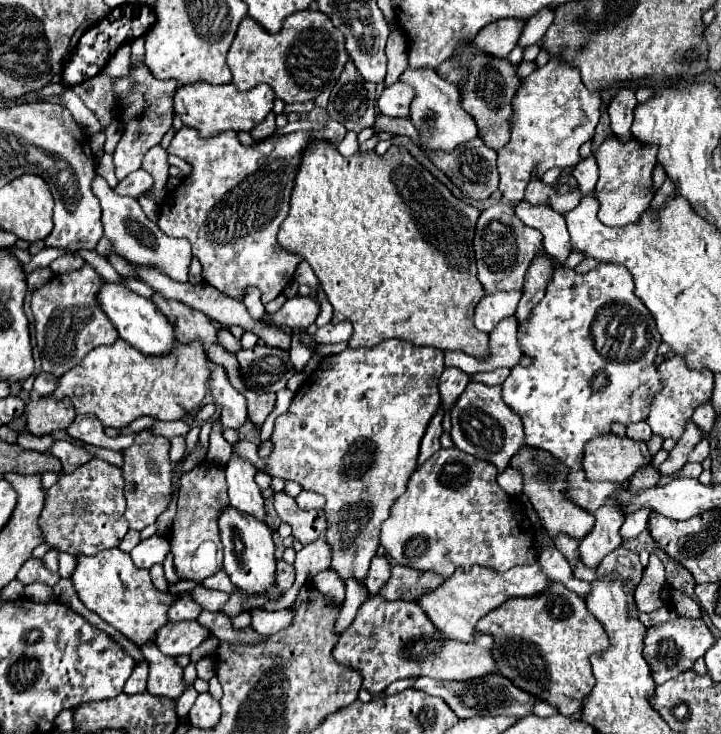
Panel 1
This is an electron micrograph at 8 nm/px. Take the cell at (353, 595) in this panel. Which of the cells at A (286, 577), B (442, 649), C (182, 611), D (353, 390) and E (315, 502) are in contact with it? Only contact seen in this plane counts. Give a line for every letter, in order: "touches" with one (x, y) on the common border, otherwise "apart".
A: apart
B: touches (353, 616)
C: apart
D: touches (355, 581)
E: apart

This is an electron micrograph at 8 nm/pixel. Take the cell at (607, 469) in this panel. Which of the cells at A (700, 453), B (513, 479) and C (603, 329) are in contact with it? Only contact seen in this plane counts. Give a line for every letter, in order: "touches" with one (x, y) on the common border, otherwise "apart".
A: apart
B: apart
C: touches (591, 441)

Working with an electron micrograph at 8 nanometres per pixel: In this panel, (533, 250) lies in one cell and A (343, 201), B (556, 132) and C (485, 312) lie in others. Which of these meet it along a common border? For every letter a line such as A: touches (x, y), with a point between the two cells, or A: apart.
A: touches (474, 254)
B: touches (508, 202)
C: touches (504, 290)

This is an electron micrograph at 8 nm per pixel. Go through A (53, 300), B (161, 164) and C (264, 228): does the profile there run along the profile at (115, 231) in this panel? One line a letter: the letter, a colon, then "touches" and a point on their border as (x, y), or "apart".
A: apart
B: apart
C: touches (176, 237)

